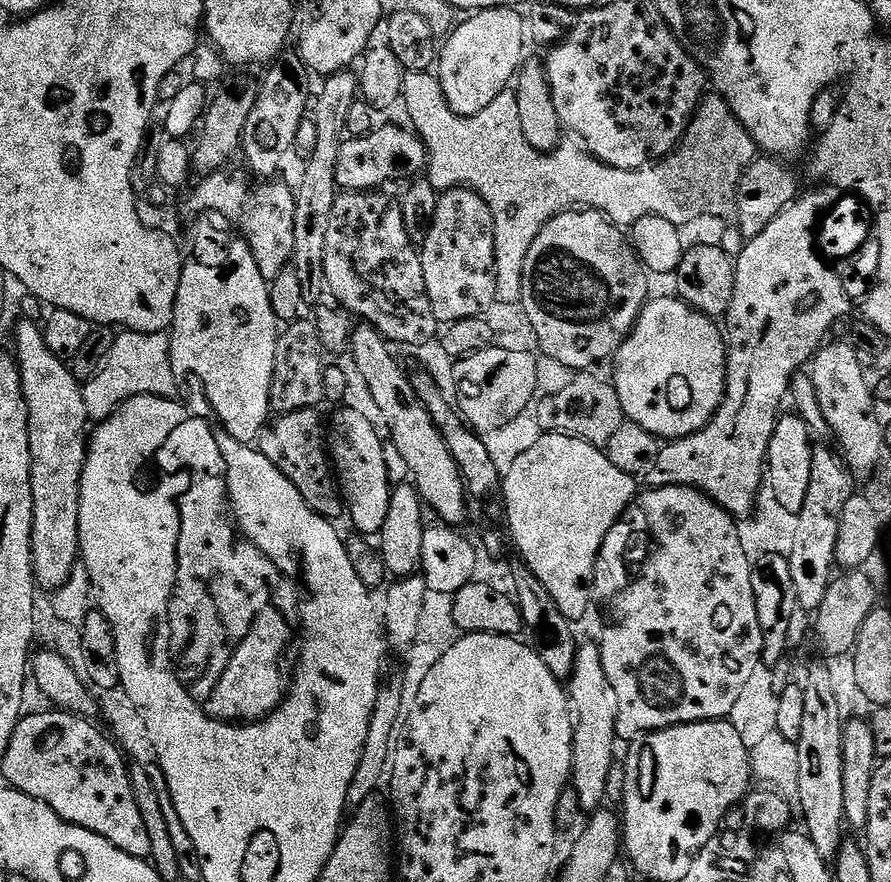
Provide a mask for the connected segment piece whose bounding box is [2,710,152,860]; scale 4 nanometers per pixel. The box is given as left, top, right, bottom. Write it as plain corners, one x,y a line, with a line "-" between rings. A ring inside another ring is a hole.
63,710
36,712
33,716
25,715
16,724
14,734
8,743
6,758
2,761
4,776
11,787
24,792
30,798
46,802
68,824
82,826
110,842
118,850
130,854
139,860
151,857
150,834
142,823
142,813
138,802
134,800
132,774
129,765
124,765
126,756
107,735
103,736
92,725
91,719

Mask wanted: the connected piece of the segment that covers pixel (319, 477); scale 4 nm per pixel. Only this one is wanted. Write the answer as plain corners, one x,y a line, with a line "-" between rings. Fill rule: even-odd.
314,408
277,415
258,437
258,451
281,472
302,494
302,498
319,516
333,522
346,512
340,481
332,467
326,435
326,420

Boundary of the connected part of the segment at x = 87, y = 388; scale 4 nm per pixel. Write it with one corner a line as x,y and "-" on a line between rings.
121,331
100,372
83,385
89,421
108,420
120,405
135,396
175,397
178,377
172,369
171,345
164,332

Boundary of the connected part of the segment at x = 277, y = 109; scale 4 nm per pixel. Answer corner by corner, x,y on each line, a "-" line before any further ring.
276,62
267,69
268,77
258,88
256,105
246,122
244,140
248,148
248,164
257,172
257,177
272,178
280,163
295,149
295,136
302,132
300,123
304,120
304,92
298,81
292,77
288,64

